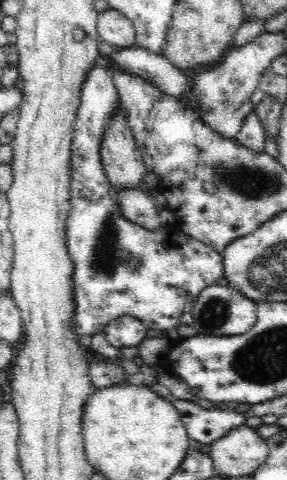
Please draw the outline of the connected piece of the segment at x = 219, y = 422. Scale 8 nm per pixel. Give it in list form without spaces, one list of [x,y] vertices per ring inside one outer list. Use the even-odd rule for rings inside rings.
[[[169,398],[181,420],[185,423],[187,435],[193,442],[211,446],[229,430],[243,425],[246,420],[242,414],[228,410],[205,410],[193,400]]]

